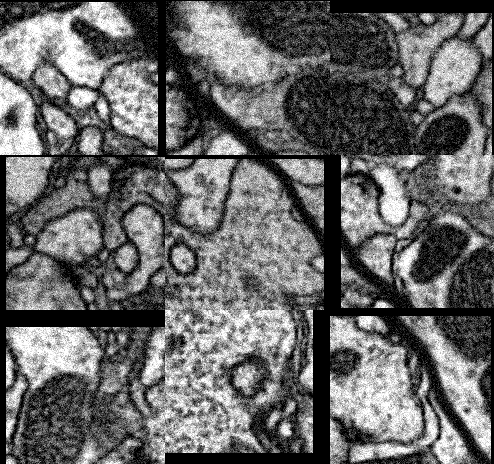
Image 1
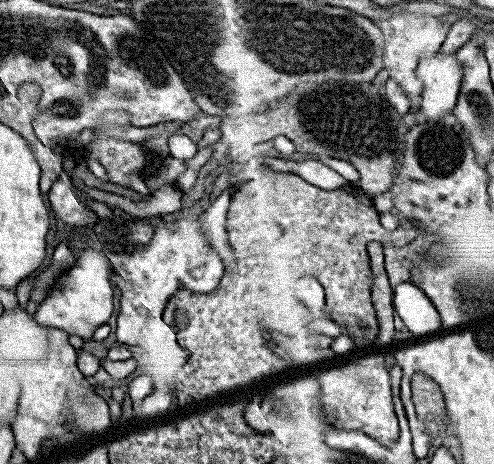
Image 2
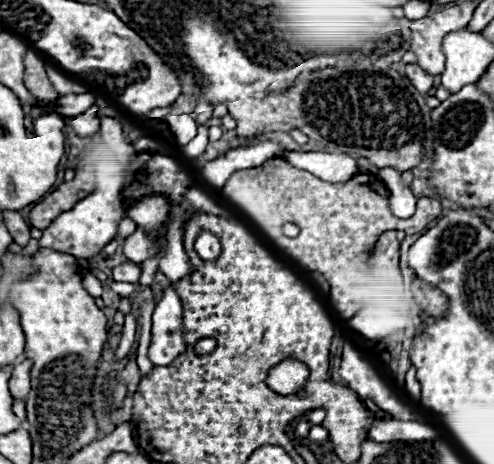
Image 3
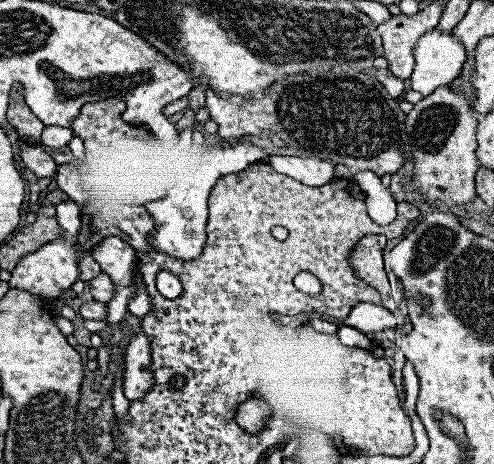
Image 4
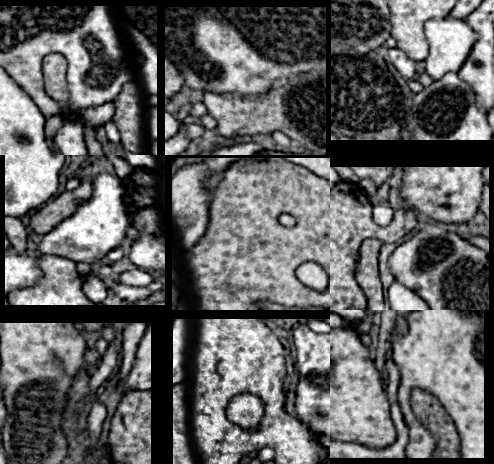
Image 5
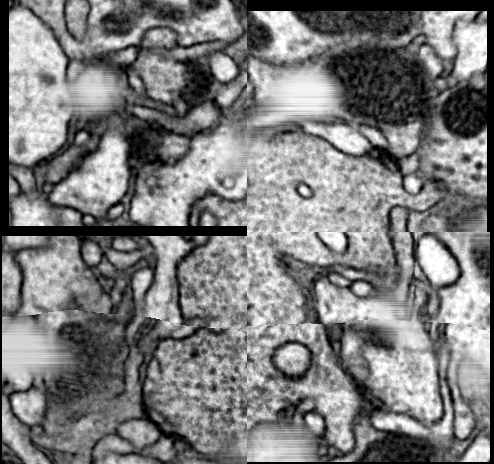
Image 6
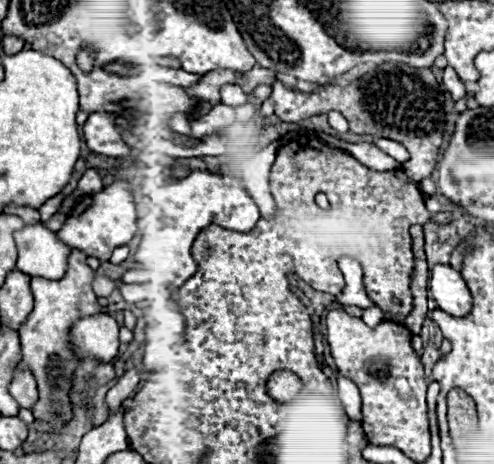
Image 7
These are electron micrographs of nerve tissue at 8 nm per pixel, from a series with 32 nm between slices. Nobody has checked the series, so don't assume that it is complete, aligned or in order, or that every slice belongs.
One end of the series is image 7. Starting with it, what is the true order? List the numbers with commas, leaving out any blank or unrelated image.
7, 2, 6, 5, 3, 4, 1

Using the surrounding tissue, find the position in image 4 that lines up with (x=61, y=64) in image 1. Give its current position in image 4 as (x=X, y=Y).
(x=31, y=104)

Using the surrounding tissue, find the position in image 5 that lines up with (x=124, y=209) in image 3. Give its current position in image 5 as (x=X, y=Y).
(x=126, y=218)

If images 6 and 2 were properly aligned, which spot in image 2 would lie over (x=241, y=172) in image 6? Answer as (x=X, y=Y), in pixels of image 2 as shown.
(x=209, y=259)

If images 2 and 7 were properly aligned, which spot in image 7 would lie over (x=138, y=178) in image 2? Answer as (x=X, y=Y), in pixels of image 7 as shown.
(x=185, y=122)

